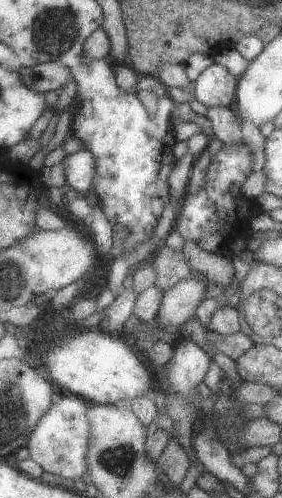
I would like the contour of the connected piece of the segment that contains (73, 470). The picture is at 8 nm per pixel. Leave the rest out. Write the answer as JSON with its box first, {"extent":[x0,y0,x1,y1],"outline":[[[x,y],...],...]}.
{"extent":[25,392,91,482],"outline":[[[64,392],[61,399],[50,405],[37,421],[25,445],[29,449],[29,458],[44,471],[59,475],[65,481],[80,482],[81,475],[88,471],[87,447],[91,429],[91,423],[87,419],[88,405],[89,402],[82,397]]]}

